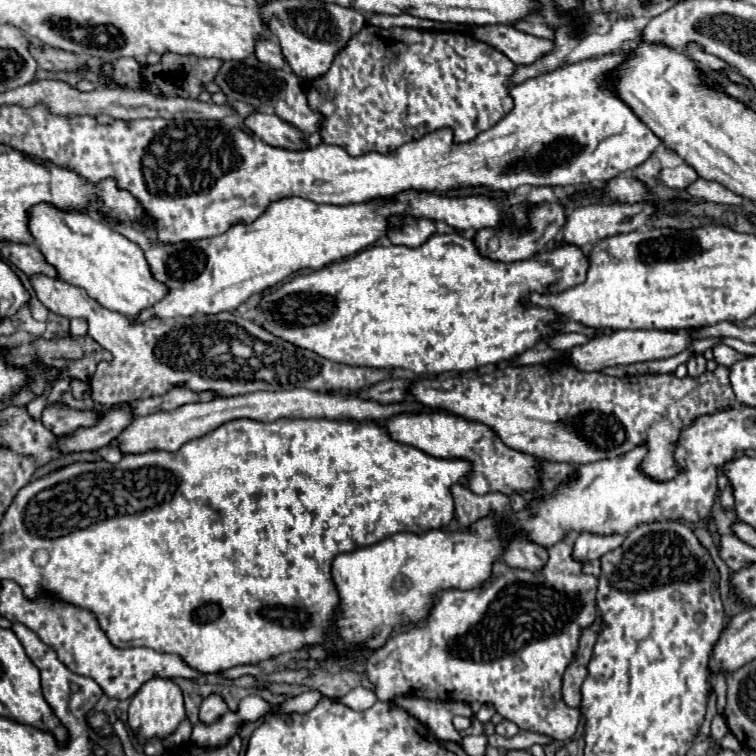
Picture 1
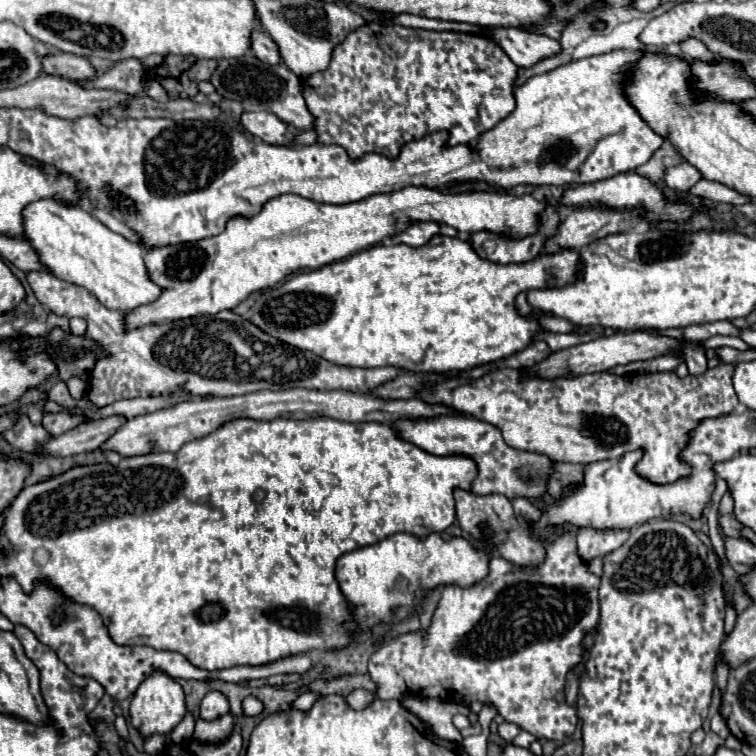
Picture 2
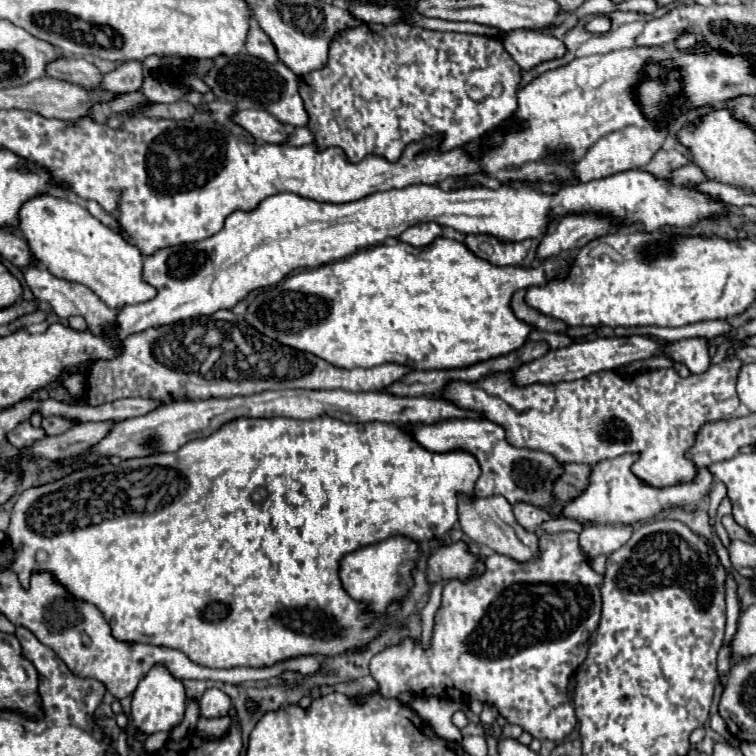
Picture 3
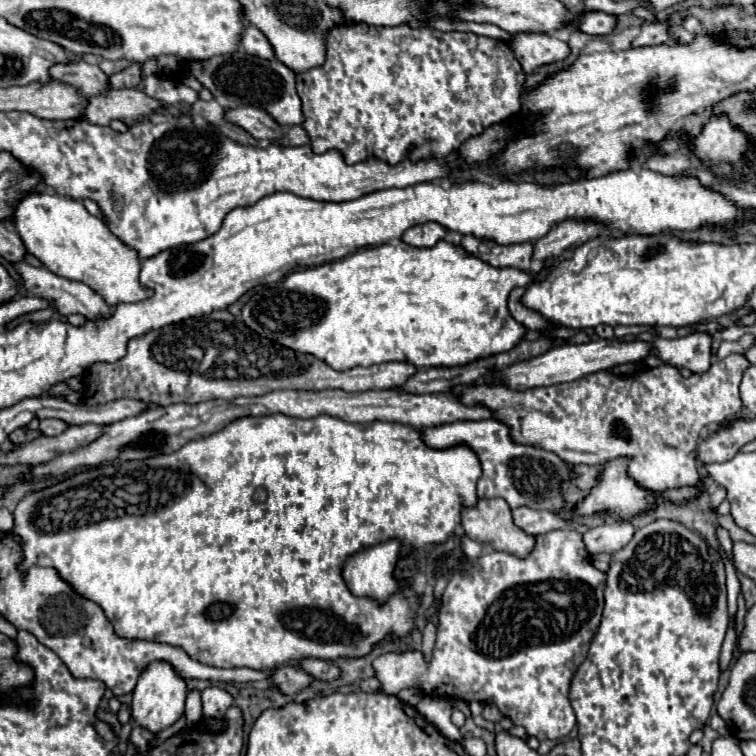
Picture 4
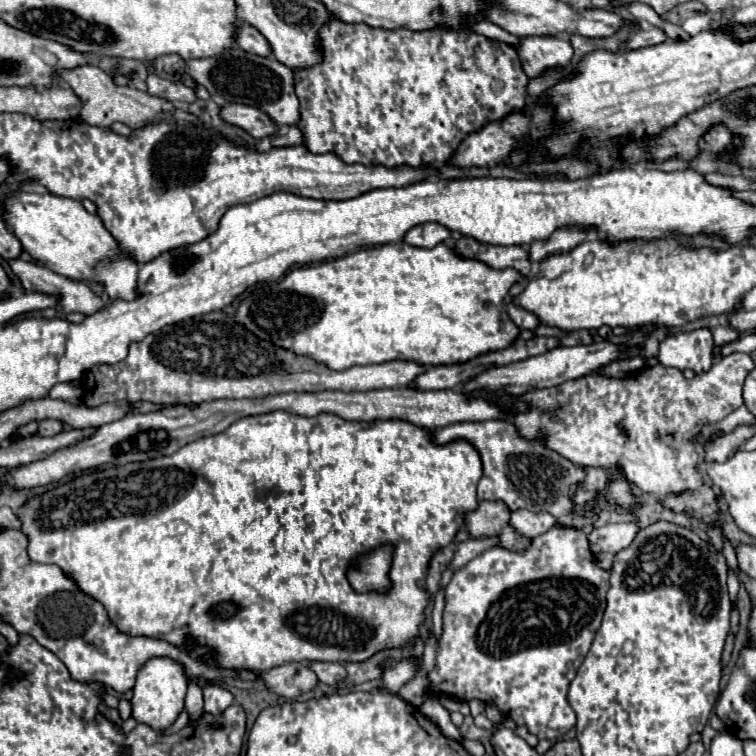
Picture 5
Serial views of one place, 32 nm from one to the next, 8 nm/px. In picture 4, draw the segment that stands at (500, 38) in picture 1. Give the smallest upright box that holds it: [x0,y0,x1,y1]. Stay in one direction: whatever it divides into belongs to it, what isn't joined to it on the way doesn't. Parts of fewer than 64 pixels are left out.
[508,34,570,74]

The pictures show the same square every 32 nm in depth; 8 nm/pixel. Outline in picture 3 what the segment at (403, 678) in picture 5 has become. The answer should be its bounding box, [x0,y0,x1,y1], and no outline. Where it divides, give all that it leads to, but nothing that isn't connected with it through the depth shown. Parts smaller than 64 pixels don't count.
[370,532,604,740]

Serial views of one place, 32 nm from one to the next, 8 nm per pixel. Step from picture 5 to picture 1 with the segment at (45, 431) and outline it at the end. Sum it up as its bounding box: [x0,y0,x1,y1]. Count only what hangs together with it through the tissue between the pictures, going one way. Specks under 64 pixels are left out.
[42,404,98,436]

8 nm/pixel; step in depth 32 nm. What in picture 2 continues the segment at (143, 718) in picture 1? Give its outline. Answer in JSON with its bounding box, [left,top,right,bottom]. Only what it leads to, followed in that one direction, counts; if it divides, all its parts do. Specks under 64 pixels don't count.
[130,672,186,736]

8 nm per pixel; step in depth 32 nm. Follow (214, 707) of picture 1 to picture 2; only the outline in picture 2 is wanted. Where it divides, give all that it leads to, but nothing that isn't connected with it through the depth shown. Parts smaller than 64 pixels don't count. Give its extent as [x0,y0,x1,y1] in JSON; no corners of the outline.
[200,690,230,720]

